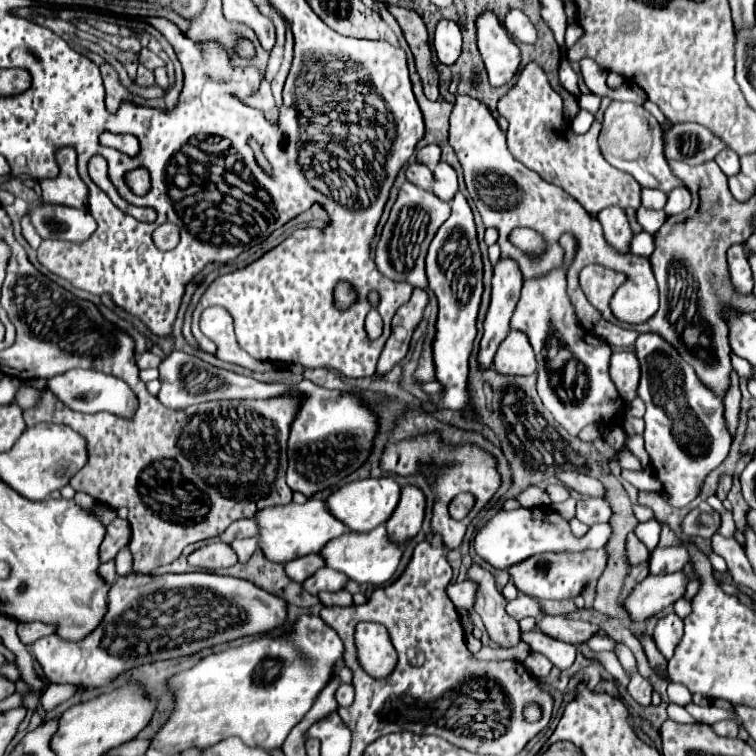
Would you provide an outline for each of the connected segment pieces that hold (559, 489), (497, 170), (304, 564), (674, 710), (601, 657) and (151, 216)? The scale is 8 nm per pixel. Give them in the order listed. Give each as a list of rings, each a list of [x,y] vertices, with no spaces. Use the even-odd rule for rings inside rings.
[[[550,483],[548,485],[548,495],[550,495],[552,503],[560,503],[560,501],[566,501],[570,497],[570,489],[560,485],[560,483]]]
[[[460,95],[456,99],[454,111],[450,115],[448,143],[456,151],[460,163],[462,163],[468,193],[470,193],[474,205],[478,207],[478,211],[484,219],[484,225],[496,227],[500,231],[498,243],[502,249],[502,257],[512,257],[514,261],[518,261],[524,279],[542,275],[542,273],[562,265],[562,253],[558,253],[558,241],[554,241],[554,239],[560,237],[562,233],[572,233],[578,241],[578,253],[576,253],[574,265],[570,265],[570,269],[568,269],[568,289],[570,289],[568,295],[572,299],[572,305],[576,309],[582,329],[588,331],[588,335],[596,335],[598,339],[608,341],[608,345],[614,349],[628,349],[628,351],[634,349],[634,341],[638,339],[638,335],[634,331],[626,331],[622,327],[612,325],[610,321],[606,321],[602,317],[602,313],[598,313],[598,309],[594,309],[588,303],[586,295],[582,293],[582,289],[578,285],[578,273],[586,265],[598,263],[608,269],[622,271],[626,275],[652,275],[650,261],[646,257],[638,257],[638,255],[618,255],[614,249],[610,249],[606,245],[604,235],[602,235],[602,225],[594,215],[586,213],[586,209],[582,209],[582,205],[578,205],[578,201],[574,201],[574,197],[570,197],[564,189],[544,181],[538,173],[530,171],[520,161],[516,161],[506,147],[506,133],[498,127],[490,109],[480,99],[468,97],[468,95],[464,95],[464,97]],[[514,227],[528,227],[528,229],[542,233],[542,237],[546,237],[546,245],[548,245],[546,253],[542,253],[542,257],[530,257],[530,255],[522,253],[518,247],[510,245],[508,235]]]
[[[304,555],[304,557],[298,557],[298,559],[292,559],[284,565],[284,571],[286,575],[296,581],[296,583],[302,583],[306,581],[306,577],[310,577],[316,569],[324,567],[324,561],[320,555]]]
[[[674,703],[668,705],[668,717],[670,717],[672,721],[678,721],[678,723],[692,723],[692,721],[694,721],[692,715],[690,715],[684,707],[674,705]]]
[[[580,645],[580,651],[584,653],[584,657],[588,657],[590,661],[597,660],[607,670],[607,672],[622,685],[627,686],[629,676],[621,666],[615,653],[612,651],[592,652],[586,645]]]
[[[112,199],[126,215],[132,215],[134,219],[138,219],[138,221],[154,221],[156,219],[156,213],[154,213],[154,209],[146,209],[146,207],[134,207],[134,205],[130,205],[130,203],[126,203],[124,199]]]

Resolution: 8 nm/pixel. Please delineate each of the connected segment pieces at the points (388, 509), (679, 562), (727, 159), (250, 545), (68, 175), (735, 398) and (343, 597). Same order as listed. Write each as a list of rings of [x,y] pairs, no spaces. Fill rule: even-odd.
[[[382,477],[382,479],[364,479],[364,481],[346,483],[344,487],[336,489],[326,499],[326,505],[328,505],[330,513],[334,517],[338,517],[350,531],[366,533],[366,531],[382,525],[384,521],[388,521],[394,507],[398,505],[398,499],[400,499],[400,487],[396,485],[396,481]]]
[[[656,547],[650,553],[650,575],[666,575],[674,571],[682,571],[682,567],[690,561],[688,551],[684,547]]]
[[[724,149],[722,153],[718,153],[718,157],[714,159],[720,169],[730,177],[730,175],[736,175],[740,171],[740,163],[738,163],[738,155],[732,151],[732,149]]]
[[[250,537],[250,539],[236,539],[232,543],[232,549],[236,551],[238,561],[240,563],[246,563],[252,557],[252,553],[256,551],[256,539],[254,537]]]
[[[58,157],[60,175],[54,179],[40,181],[42,195],[50,203],[62,203],[68,207],[84,207],[86,205],[86,185],[76,171],[76,159]]]
[[[736,371],[730,373],[730,389],[724,398],[725,417],[728,419],[728,427],[730,433],[734,435],[736,429],[736,421],[738,421],[738,411],[740,411],[741,392],[739,389],[739,377]]]
[[[340,589],[336,593],[320,593],[318,597],[324,605],[350,605],[352,603],[352,595],[346,589]]]

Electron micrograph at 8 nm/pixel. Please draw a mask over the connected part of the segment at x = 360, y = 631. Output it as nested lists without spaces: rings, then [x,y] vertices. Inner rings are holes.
[[[358,623],[354,643],[362,669],[372,677],[386,677],[396,665],[396,651],[384,625]]]

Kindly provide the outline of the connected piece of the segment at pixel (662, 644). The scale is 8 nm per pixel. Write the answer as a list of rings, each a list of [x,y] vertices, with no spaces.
[[[668,613],[664,617],[658,619],[656,623],[656,629],[652,633],[654,637],[654,643],[658,645],[658,651],[670,659],[672,653],[674,653],[674,647],[678,645],[678,641],[682,639],[682,619],[676,617],[674,613]]]

